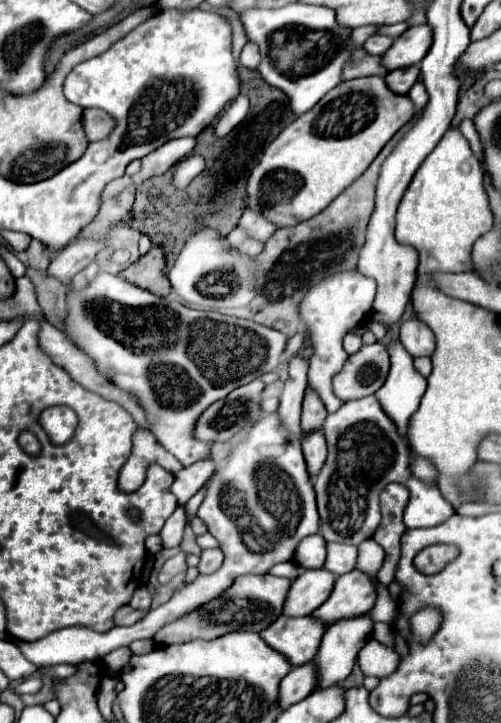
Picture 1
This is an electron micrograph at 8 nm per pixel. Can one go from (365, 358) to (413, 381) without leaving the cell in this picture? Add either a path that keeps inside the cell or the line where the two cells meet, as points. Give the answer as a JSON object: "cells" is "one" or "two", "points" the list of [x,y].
{"cells":"two","points":[[374,395],[386,382],[390,370],[390,356],[387,347]]}

